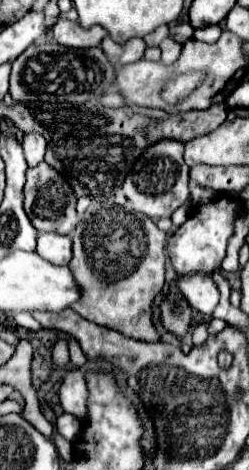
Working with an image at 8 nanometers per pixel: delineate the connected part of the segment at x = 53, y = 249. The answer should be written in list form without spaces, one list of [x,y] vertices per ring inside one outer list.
[[[41,233],[37,237],[37,253],[53,265],[67,265],[71,259],[71,237],[59,233]]]

